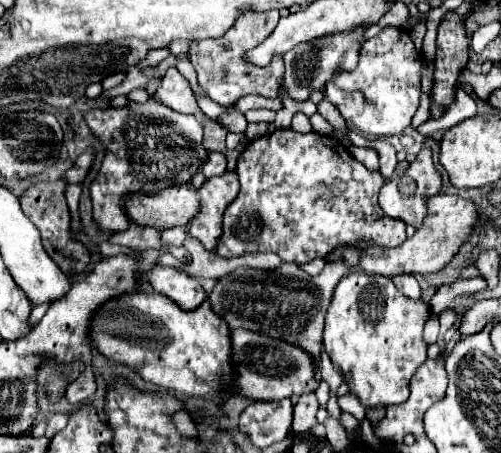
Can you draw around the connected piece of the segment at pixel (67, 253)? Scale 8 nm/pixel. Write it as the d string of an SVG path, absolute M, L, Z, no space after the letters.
M63 178L57 182L33 184L21 196L21 208L23 208L25 216L39 228L43 246L49 252L49 256L59 264L59 268L65 274L79 274L89 264L89 250L85 244L71 240L71 234L69 234L71 216L69 216L69 208L67 208L67 200L65 200L65 188L67 188L67 180L63 180Z

